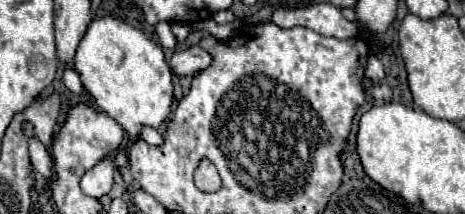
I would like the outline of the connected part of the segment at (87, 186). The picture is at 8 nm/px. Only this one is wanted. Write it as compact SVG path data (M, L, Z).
M119 147L113 155L113 159L105 159L97 163L91 171L87 171L81 179L81 189L89 197L101 197L109 193L109 187L113 185L113 171L115 167L123 167L127 163L125 149Z

